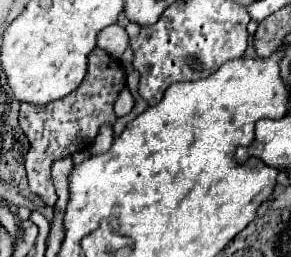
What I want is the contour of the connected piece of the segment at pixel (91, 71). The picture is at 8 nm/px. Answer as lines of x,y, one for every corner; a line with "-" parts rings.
96,49
96,53
90,55
88,73
84,81
68,97
62,97
60,101
52,101
52,105
22,103
20,127
30,141
30,149
26,153
28,183
30,183
30,191
36,193
46,205
56,203
56,191
50,177
52,163
58,161
60,157
70,157
76,151
84,151
78,147
90,145
96,139
102,125
106,123
112,125
116,121
112,105
124,87
126,87
124,67
116,59
112,59
104,49

